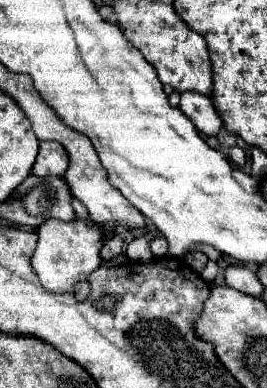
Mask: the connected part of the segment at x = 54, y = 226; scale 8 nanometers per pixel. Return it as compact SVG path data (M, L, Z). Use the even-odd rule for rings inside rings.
M48 219L38 227L38 247L32 255L34 271L38 273L40 283L54 293L74 293L76 283L86 281L92 271L102 265L102 231L98 225L88 225L80 219L76 221L56 221Z

